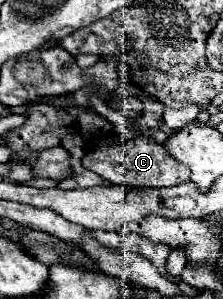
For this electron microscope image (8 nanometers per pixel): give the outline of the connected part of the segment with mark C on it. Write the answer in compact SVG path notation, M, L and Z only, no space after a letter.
M139 136L132 140L123 140L116 146L94 148L84 156L84 168L100 174L104 180L110 180L120 186L132 188L170 188L190 180L190 168L182 162L174 162L174 156L153 138Z

